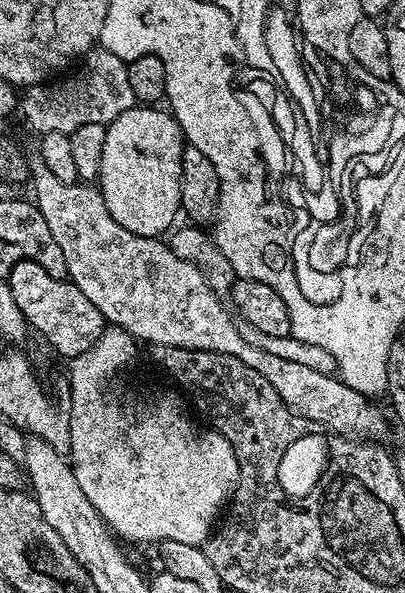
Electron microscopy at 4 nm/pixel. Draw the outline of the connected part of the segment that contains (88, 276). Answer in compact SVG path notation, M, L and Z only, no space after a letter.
M39 155L29 160L28 171L31 188L36 188L34 203L42 211L42 219L46 219L50 235L54 235L58 247L62 247L62 255L66 255L67 280L76 285L78 291L82 291L82 295L86 295L86 299L90 299L90 303L98 307L98 311L102 311L109 326L124 329L130 336L135 337L137 342L147 343L152 347L182 347L234 355L234 359L242 359L246 367L254 367L254 371L258 371L258 375L262 375L262 379L266 379L266 383L270 383L270 387L274 387L274 391L282 395L282 403L286 403L286 407L290 407L290 411L294 411L297 417L304 417L309 423L316 424L317 421L318 424L333 429L333 434L349 439L380 439L387 431L388 425L384 422L383 415L368 402L371 400L365 394L354 391L354 387L350 387L337 376L322 371L310 371L310 367L305 367L303 363L290 363L290 359L281 359L262 351L259 347L253 347L251 343L246 343L229 306L220 302L223 300L208 286L202 271L198 271L194 263L178 259L178 255L174 255L171 247L160 237L134 235L126 231L122 223L114 223L95 184L71 185L62 183L62 179L54 179L54 175L50 175L46 163L42 163Z

